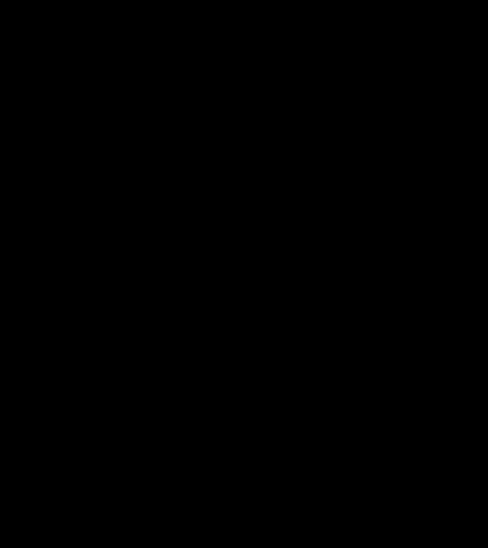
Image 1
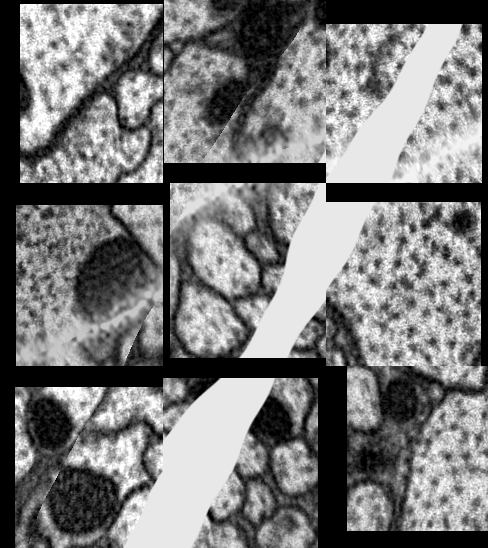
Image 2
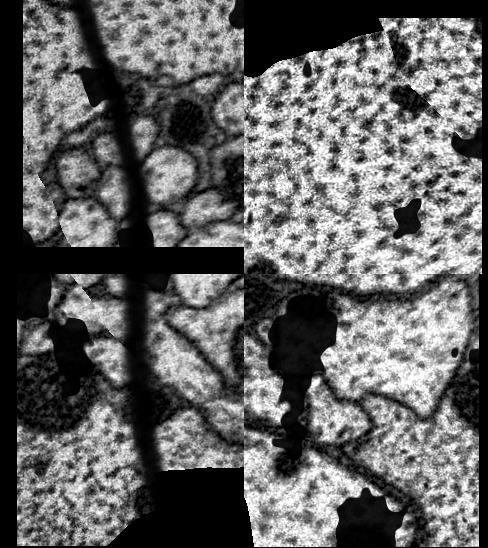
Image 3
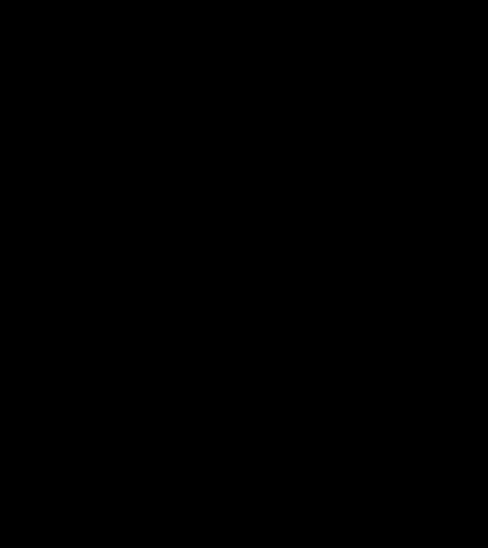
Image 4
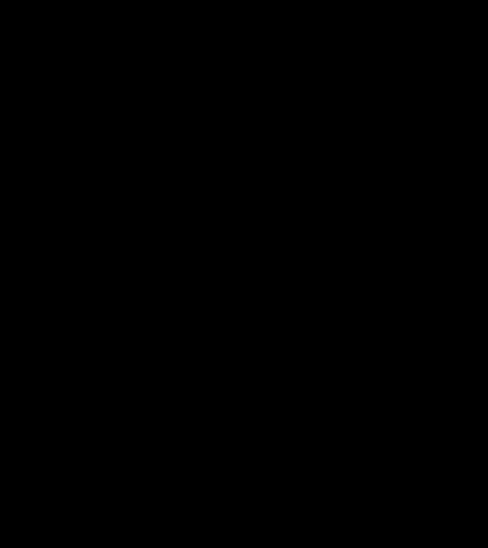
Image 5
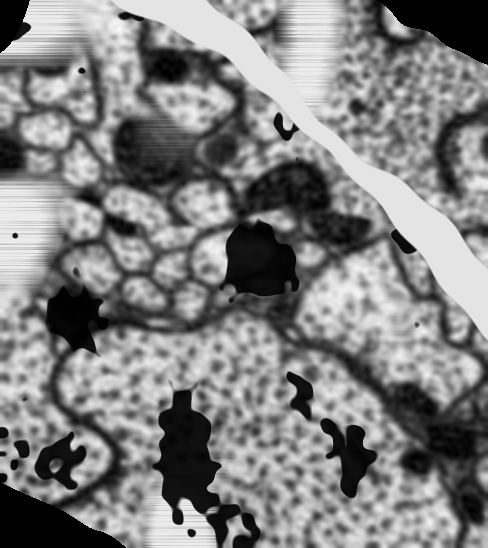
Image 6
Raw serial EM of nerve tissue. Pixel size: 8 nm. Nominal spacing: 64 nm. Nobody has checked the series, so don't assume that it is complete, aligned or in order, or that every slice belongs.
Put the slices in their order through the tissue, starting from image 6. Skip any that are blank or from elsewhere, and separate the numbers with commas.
6, 3, 2

